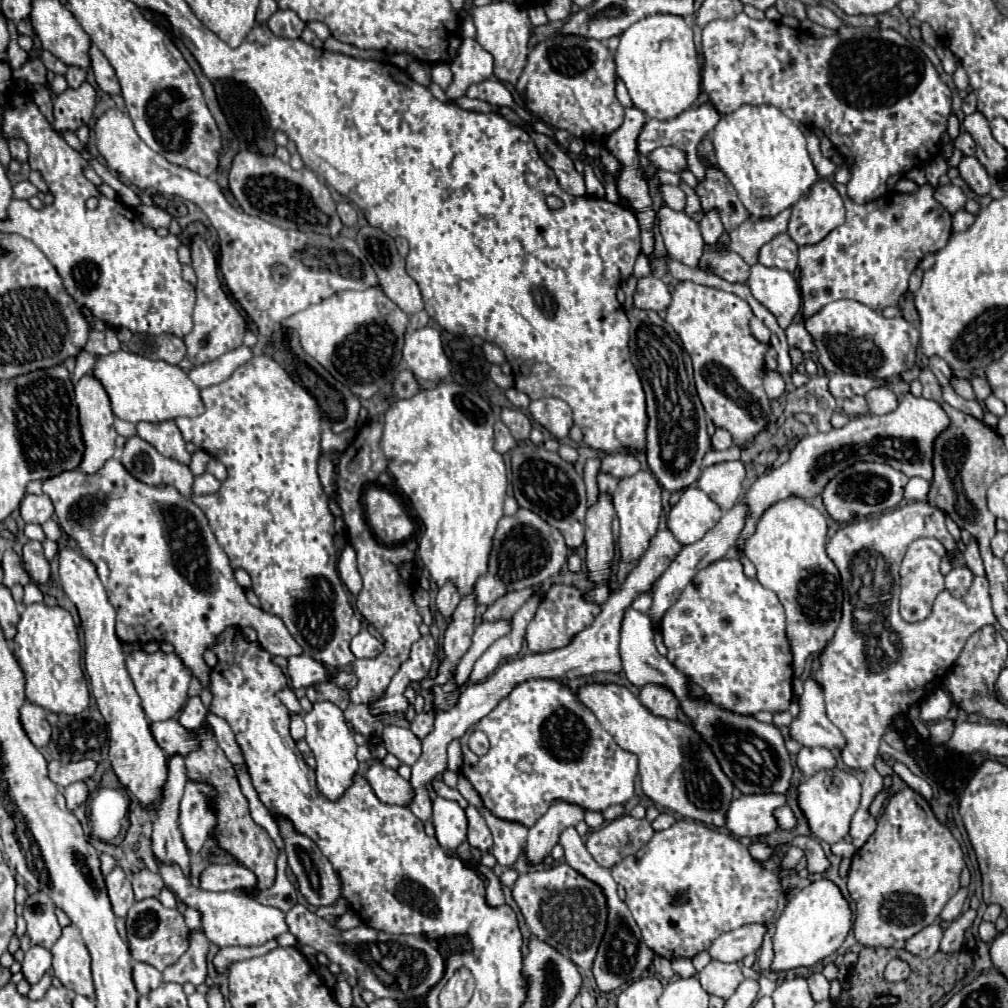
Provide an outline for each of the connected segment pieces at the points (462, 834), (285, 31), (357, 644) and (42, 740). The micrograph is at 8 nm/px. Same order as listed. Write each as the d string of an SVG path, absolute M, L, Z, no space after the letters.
M436 798L432 822L436 828L436 840L442 844L442 848L456 850L466 840L468 818L458 802Z
M278 10L270 16L268 20L268 28L276 34L276 36L286 36L286 38L300 38L302 30L306 28L306 22L302 22L298 18L296 12L292 10Z
M360 630L352 638L350 648L356 658L376 658L384 650L384 644L376 636L372 636L368 630Z
M24 702L24 706L20 708L20 720L22 720L24 732L28 734L30 742L36 748L42 748L50 742L50 724L46 722L44 708L30 704L30 702Z

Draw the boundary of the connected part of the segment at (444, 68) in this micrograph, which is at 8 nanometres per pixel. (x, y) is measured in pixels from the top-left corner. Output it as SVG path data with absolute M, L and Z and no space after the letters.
M436 64L436 66L432 68L432 80L434 80L442 90L446 90L446 88L452 84L452 78L454 78L454 74L452 74L452 70L448 68L448 64Z

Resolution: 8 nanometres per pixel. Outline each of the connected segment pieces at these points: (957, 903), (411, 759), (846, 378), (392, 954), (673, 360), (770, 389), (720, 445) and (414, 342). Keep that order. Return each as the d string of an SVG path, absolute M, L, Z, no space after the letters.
M960 888L960 890L950 898L950 902L944 906L940 918L942 918L946 924L952 922L952 920L956 920L956 918L960 916L960 912L962 912L962 906L964 906L964 900L966 900L966 898L968 898L968 888Z
M398 726L384 728L382 744L390 754L394 754L406 766L412 766L422 752L420 740L408 728L398 728Z
M830 374L830 392L836 400L852 398L856 394L868 394L872 388L880 386L886 386L886 380L856 374Z
M296 904L286 914L286 924L300 944L308 944L316 952L326 954L330 962L338 964L342 972L358 980L358 984L364 990L370 990L376 998L392 998L396 1002L418 998L424 996L424 992L428 992L432 986L436 986L444 976L446 962L442 954L432 944L428 944L428 940L418 936L392 936L378 932L366 924L352 930L340 930L336 924L310 912L304 904Z
M630 308L626 310L626 314L630 320L630 356L632 356L632 364L640 374L646 392L646 404L648 404L648 448L646 448L648 466L664 490L676 492L688 488L698 480L702 458L710 450L710 436L706 432L706 412L696 394L692 362L688 352L682 348L680 336L654 310Z
M766 372L764 376L764 390L768 398L780 398L784 392L784 378L778 372Z
M716 428L714 436L712 436L712 448L714 448L714 450L726 450L726 448L730 448L732 444L734 444L734 440L732 440L730 432L724 430L724 428Z
M436 328L406 332L402 358L420 380L442 380L450 374L450 360L444 354L442 338Z

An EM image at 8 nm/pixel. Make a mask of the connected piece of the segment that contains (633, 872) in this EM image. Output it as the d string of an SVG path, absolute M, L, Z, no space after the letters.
M680 820L666 830L654 832L646 846L612 868L612 878L624 886L626 906L642 930L646 946L668 960L692 958L698 952L708 950L712 940L720 934L744 924L770 922L782 892L780 876L760 868L736 838L692 820Z

